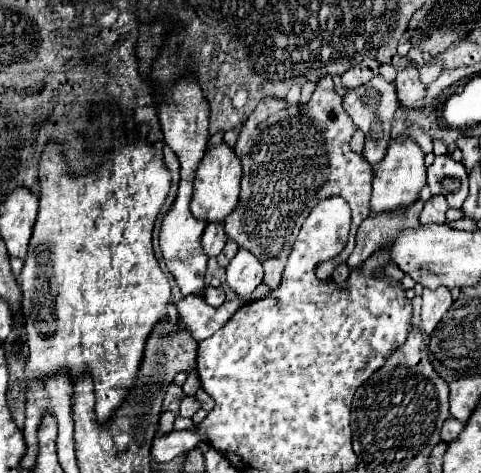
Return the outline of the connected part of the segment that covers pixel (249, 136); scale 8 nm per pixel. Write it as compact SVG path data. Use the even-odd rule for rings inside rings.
M323 77L319 79L311 99L307 103L295 103L287 105L283 99L277 97L265 97L249 115L249 119L241 125L239 139L235 143L235 153L241 159L243 165L243 179L241 179L241 195L239 205L235 211L225 217L225 233L229 239L233 239L239 247L257 253L265 267L265 279L271 289L277 289L281 285L281 275L287 263L287 257L293 249L293 241L309 215L309 211L315 207L317 201L339 195L347 199L351 208L351 228L345 251L333 259L333 263L327 265L327 277L321 277L321 281L329 281L337 263L345 263L355 247L355 236L359 225L369 217L369 199L371 199L371 181L373 181L373 167L363 159L363 155L357 155L349 149L349 139L357 131L351 117L345 113L341 105L341 95L333 89L333 79Z

